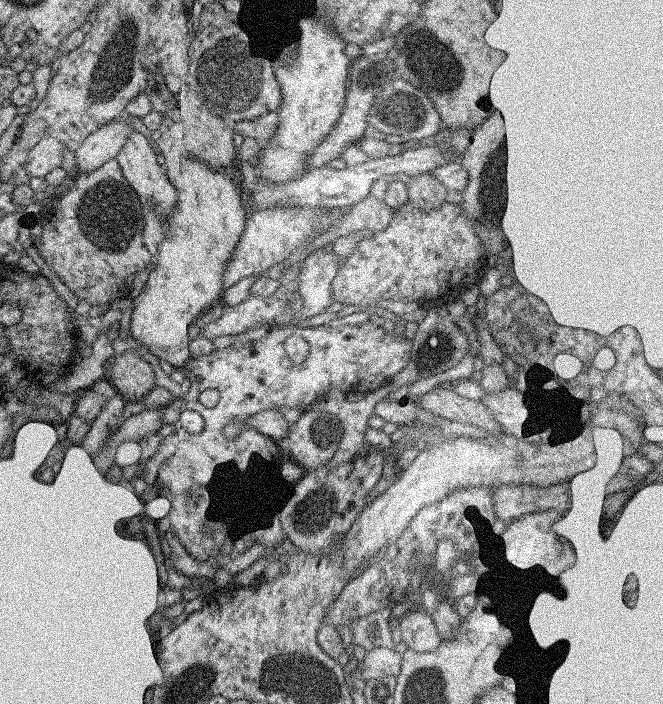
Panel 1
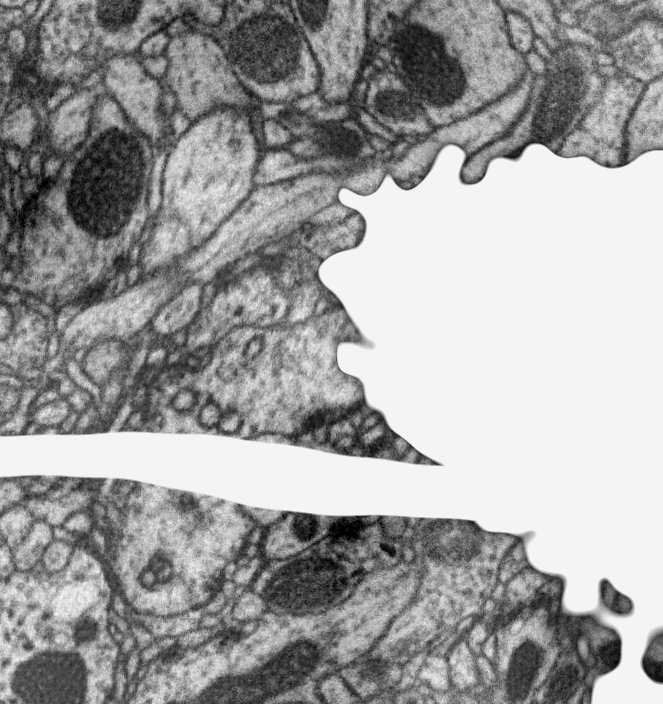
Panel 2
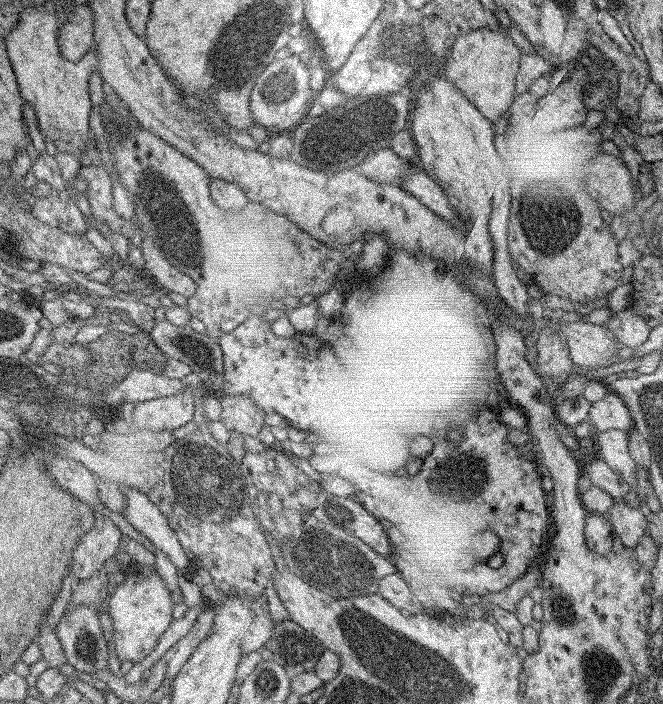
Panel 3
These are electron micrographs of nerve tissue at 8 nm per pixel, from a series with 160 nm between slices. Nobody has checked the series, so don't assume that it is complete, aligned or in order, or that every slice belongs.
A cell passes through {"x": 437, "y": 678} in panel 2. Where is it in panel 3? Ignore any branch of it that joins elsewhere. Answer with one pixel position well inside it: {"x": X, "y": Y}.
{"x": 258, "y": 631}

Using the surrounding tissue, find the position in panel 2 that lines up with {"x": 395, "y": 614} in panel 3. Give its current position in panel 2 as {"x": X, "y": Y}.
{"x": 254, "y": 638}

